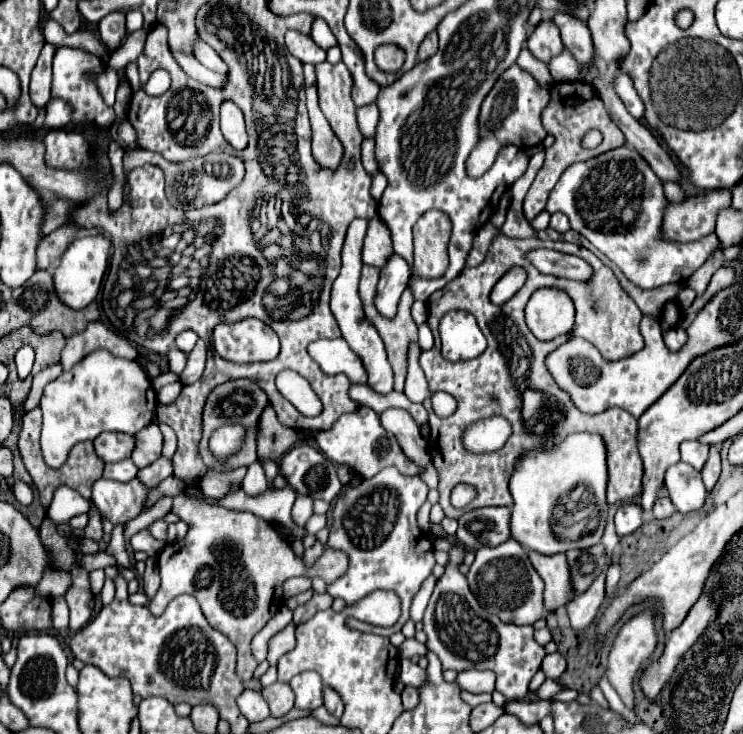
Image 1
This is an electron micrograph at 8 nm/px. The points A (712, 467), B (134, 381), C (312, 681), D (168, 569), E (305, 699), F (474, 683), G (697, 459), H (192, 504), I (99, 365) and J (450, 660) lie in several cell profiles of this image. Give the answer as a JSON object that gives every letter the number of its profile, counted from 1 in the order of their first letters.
{"A":1,"B":2,"C":3,"D":4,"E":3,"F":5,"G":6,"H":4,"I":2,"J":7}

